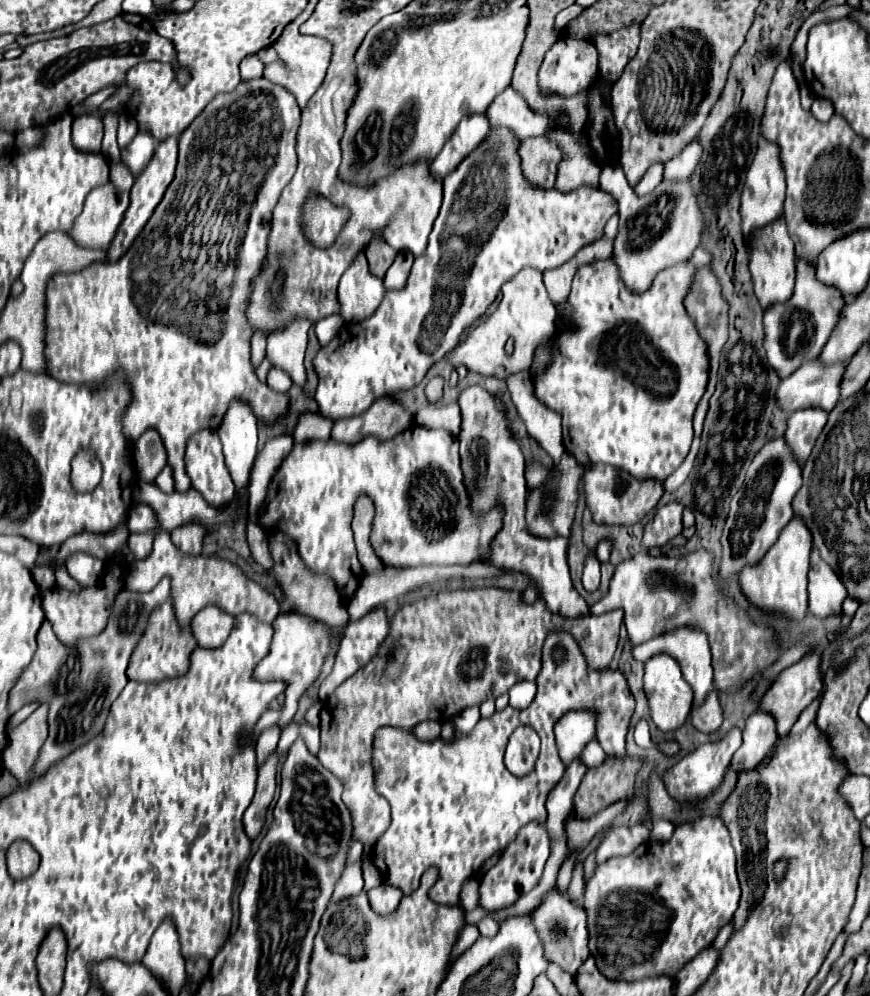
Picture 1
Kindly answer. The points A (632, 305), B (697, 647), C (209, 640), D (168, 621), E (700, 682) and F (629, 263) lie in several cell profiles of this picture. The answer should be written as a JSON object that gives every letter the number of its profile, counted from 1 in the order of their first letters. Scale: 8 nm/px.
{"A":1,"B":2,"C":3,"D":4,"E":2,"F":5}

